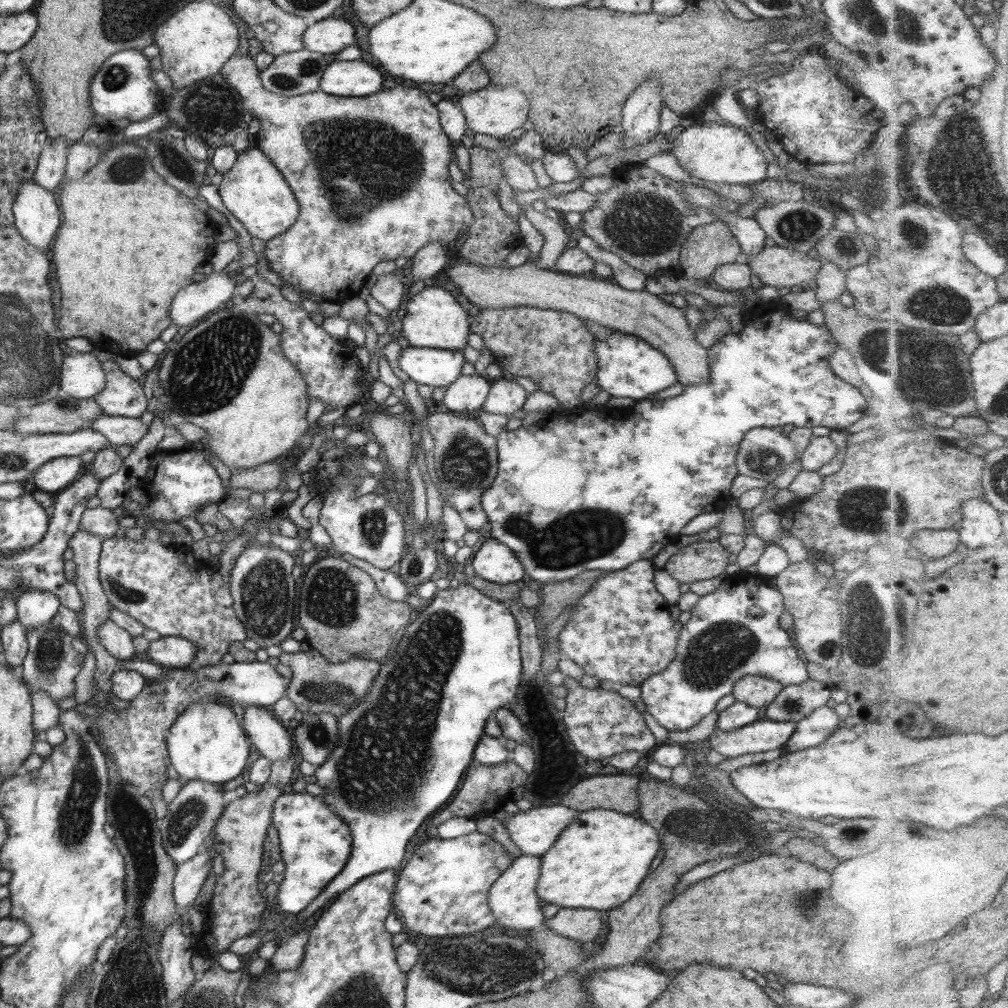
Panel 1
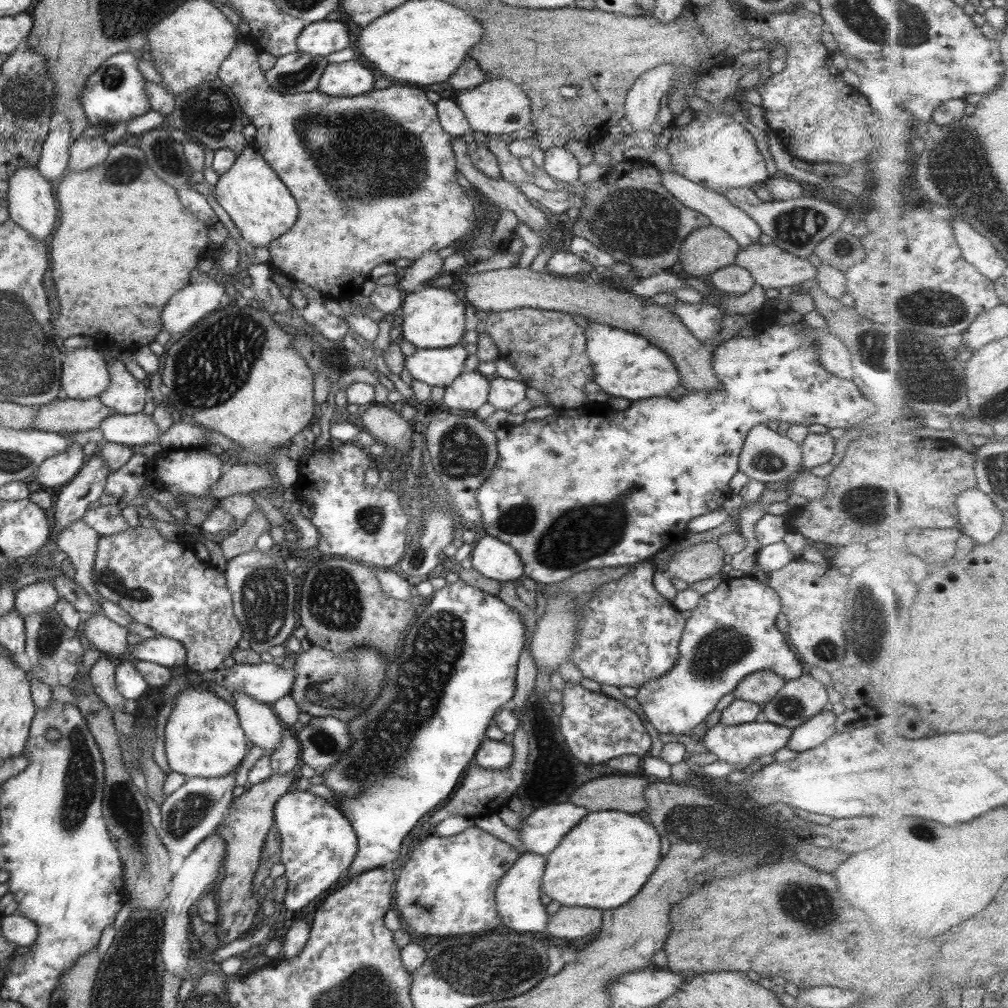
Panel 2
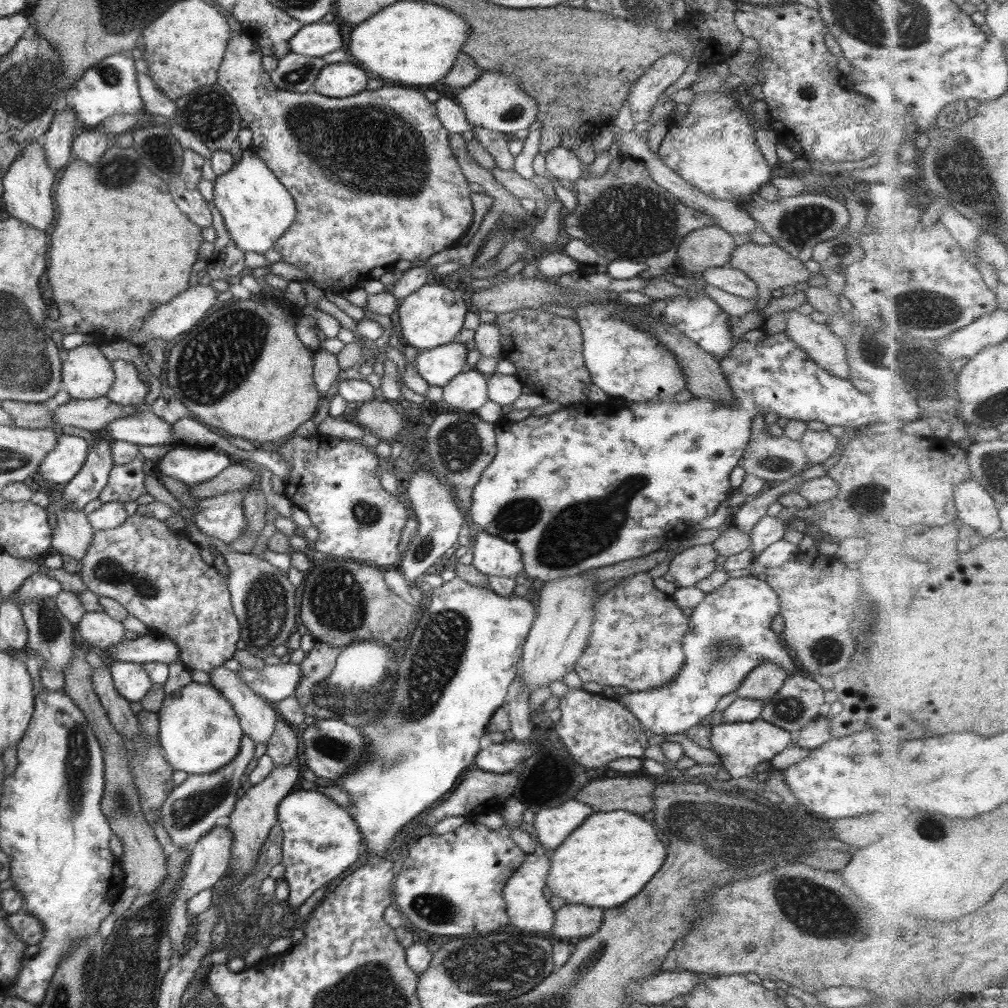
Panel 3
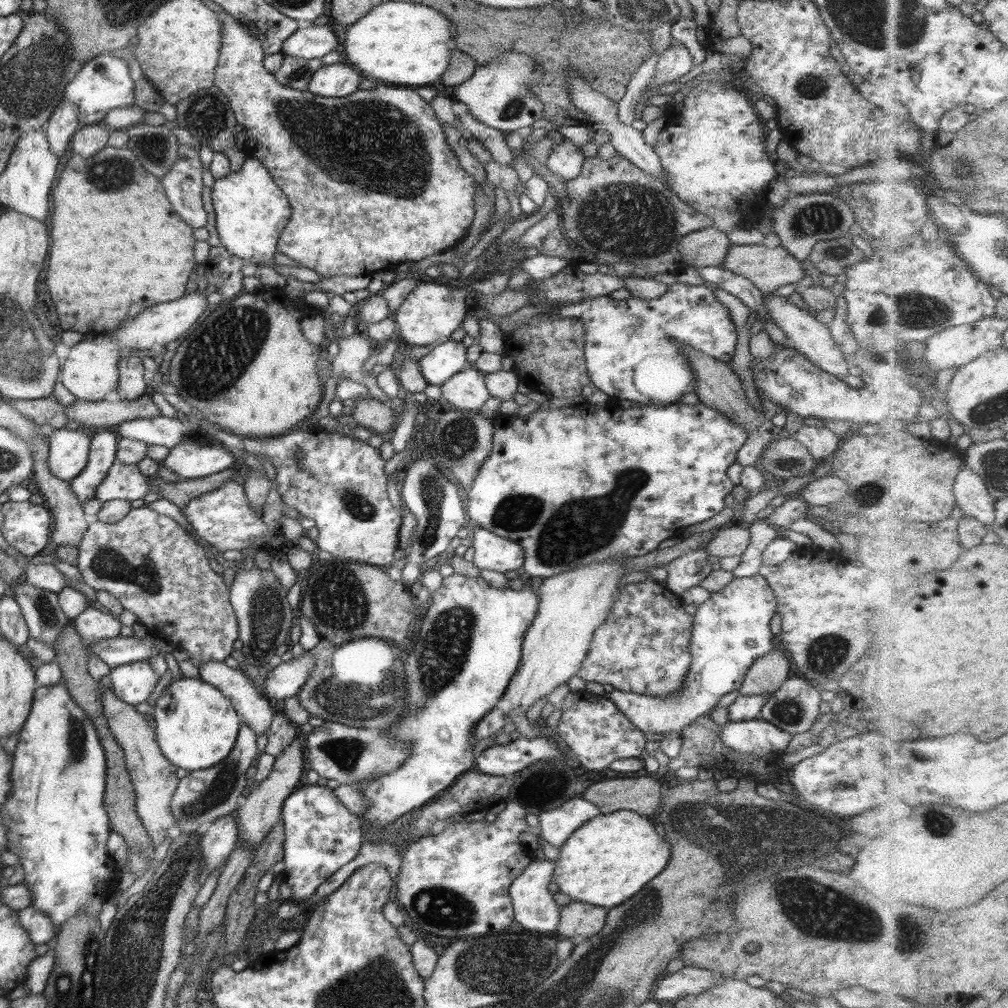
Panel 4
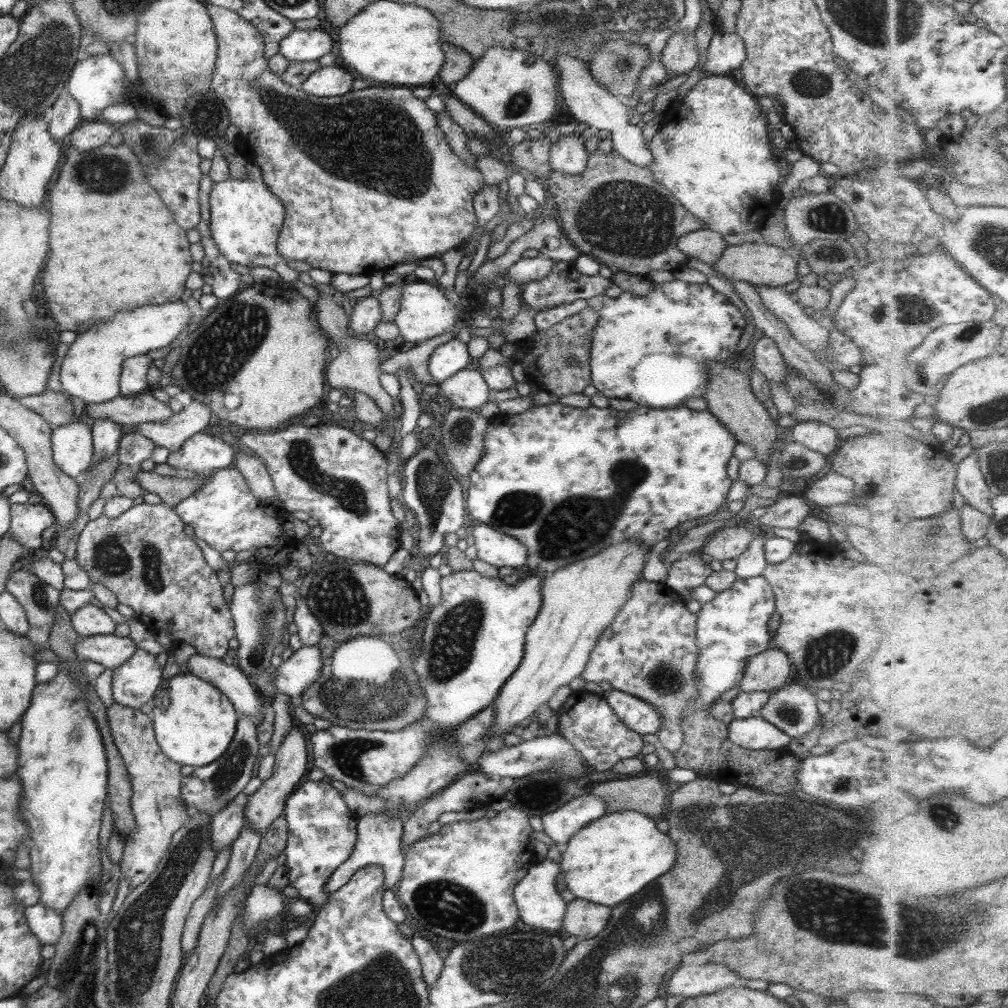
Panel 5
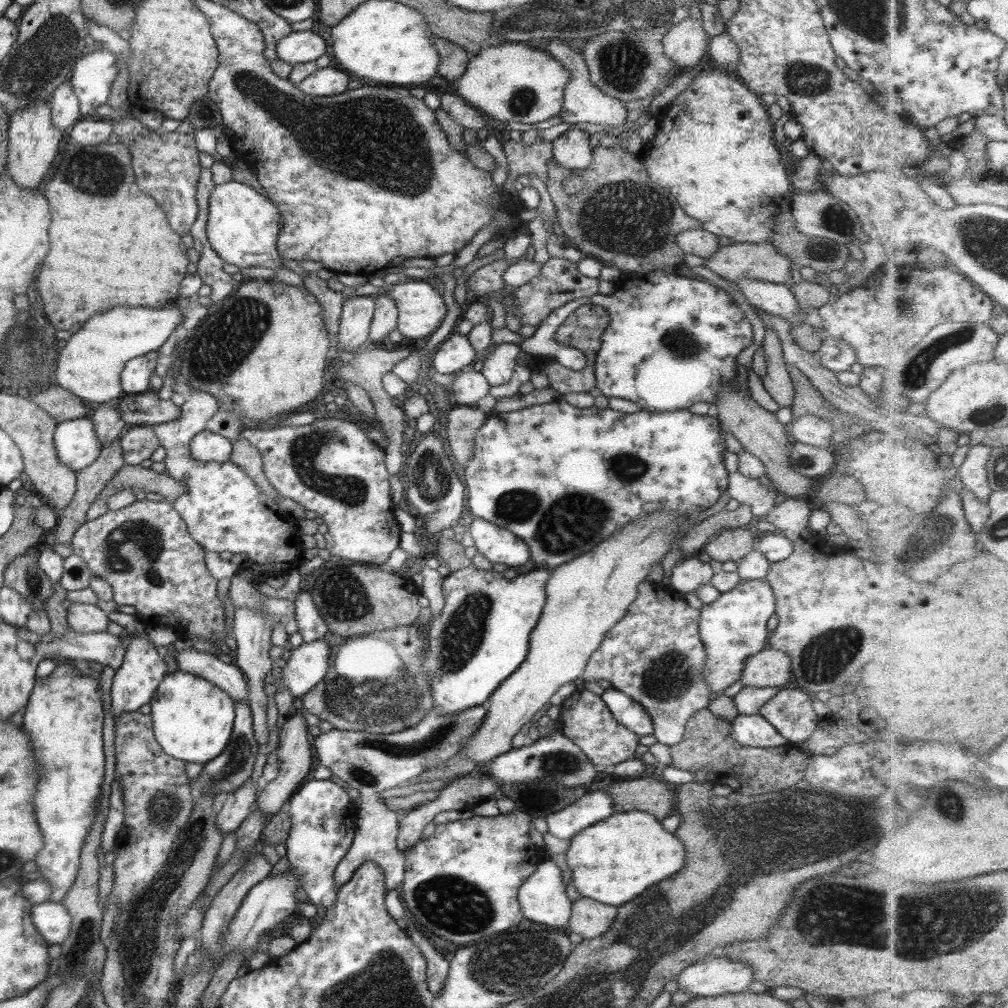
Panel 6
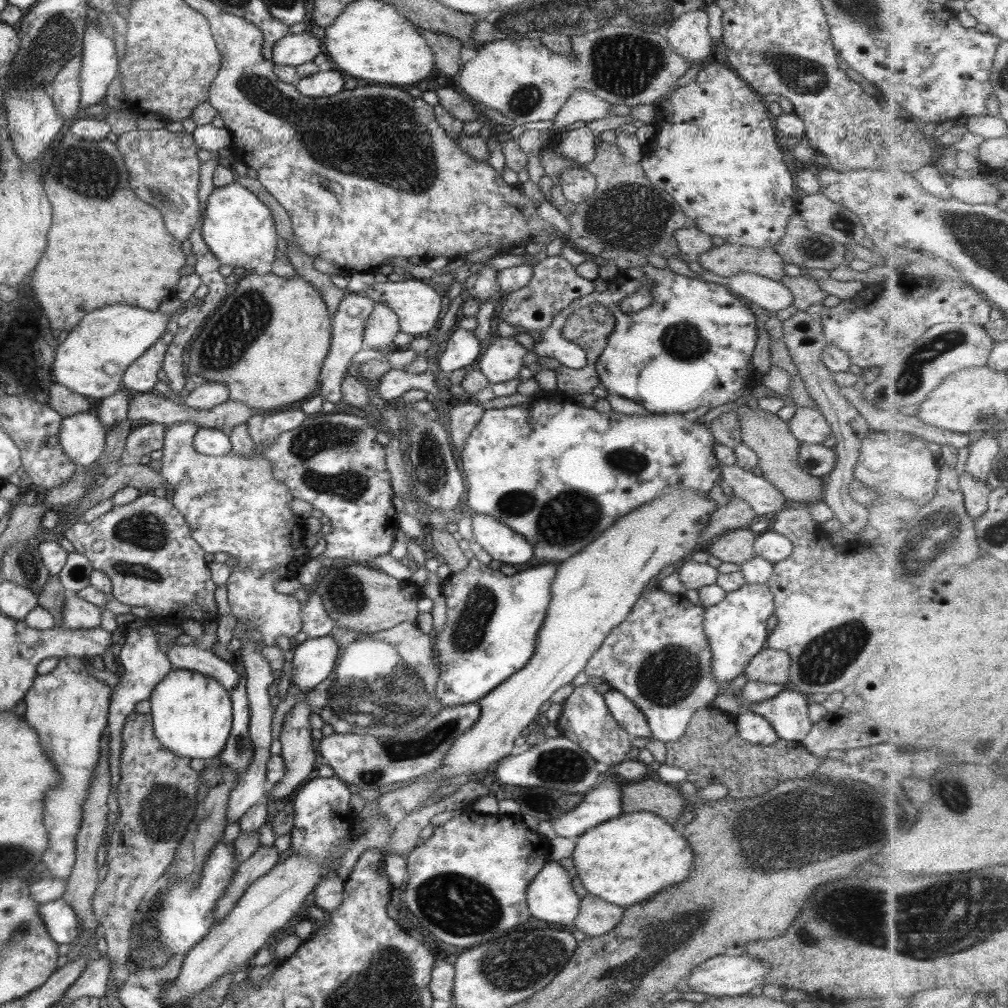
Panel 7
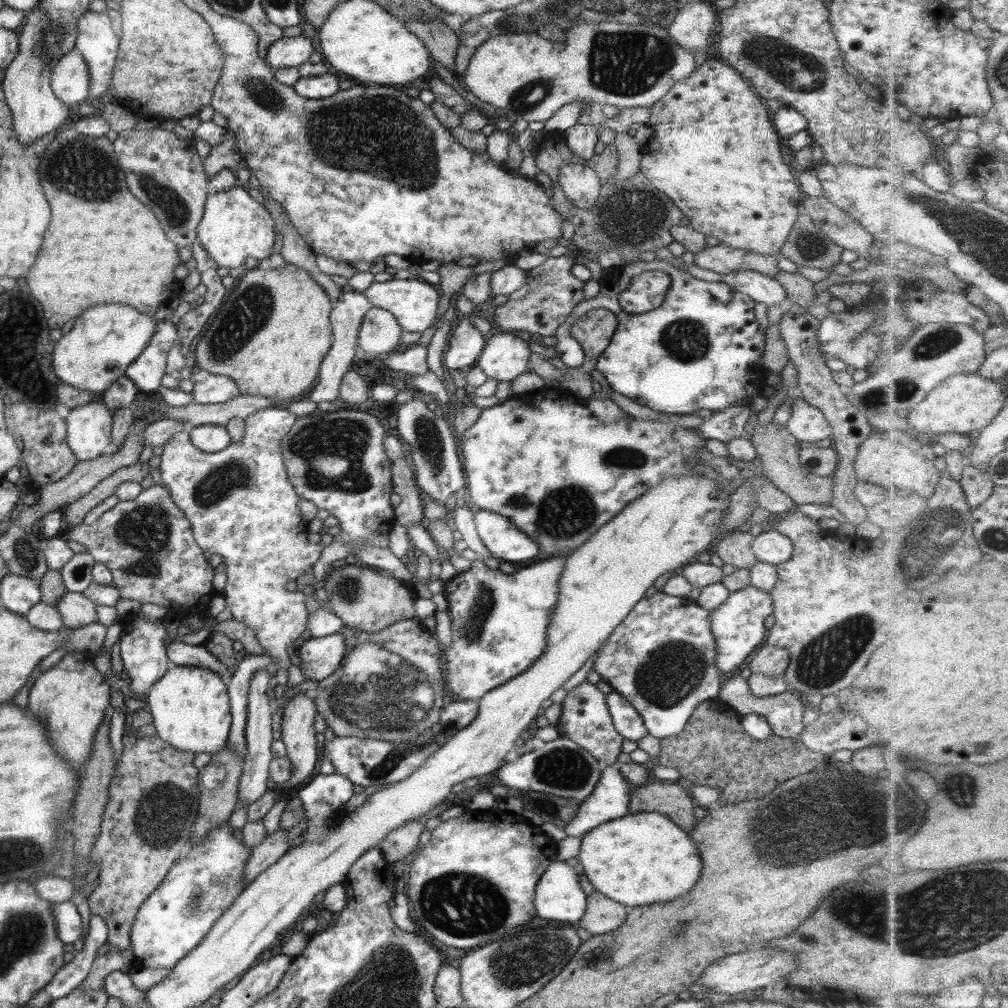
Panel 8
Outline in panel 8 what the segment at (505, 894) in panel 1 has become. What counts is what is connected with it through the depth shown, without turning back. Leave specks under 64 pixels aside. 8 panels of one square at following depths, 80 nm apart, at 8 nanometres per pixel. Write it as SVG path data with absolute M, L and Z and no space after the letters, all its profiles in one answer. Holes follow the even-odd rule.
M565 861L550 862L535 885L533 908L545 920L571 926L585 913L585 901L577 875Z

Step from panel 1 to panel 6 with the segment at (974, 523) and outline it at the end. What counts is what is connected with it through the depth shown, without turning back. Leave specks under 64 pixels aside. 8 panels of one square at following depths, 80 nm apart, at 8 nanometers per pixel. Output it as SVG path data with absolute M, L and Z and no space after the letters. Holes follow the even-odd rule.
M979 444L970 447L963 464L959 468L959 478L979 501L987 503L992 488L987 476L987 463L992 455L992 447Z

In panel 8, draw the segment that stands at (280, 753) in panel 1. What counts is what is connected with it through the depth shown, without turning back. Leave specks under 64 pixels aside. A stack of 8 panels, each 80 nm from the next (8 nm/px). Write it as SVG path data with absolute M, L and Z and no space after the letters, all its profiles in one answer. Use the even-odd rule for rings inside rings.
M173 641L166 646L166 657L172 666L194 666L208 668L211 672L226 683L230 680L232 672L202 645L189 645L183 641Z

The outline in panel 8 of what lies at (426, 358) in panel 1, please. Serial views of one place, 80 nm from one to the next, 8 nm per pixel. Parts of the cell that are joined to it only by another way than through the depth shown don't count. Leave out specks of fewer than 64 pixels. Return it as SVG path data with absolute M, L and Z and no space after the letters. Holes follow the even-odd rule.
M465 317L460 320L449 339L449 346L443 358L445 370L460 369L462 366L475 364L481 354L486 335L477 331Z

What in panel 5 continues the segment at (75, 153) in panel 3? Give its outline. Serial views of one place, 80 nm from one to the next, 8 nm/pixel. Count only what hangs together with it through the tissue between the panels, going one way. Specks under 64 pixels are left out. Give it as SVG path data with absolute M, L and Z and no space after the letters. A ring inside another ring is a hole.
M104 120L81 122L68 135L66 146L75 147L79 152L107 143L107 139L116 126Z

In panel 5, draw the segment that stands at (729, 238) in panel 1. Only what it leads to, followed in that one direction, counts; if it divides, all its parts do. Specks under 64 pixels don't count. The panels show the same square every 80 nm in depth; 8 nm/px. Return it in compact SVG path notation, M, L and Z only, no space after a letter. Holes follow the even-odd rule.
M707 228L692 230L677 237L676 247L687 257L705 264L715 262L727 246L723 236Z

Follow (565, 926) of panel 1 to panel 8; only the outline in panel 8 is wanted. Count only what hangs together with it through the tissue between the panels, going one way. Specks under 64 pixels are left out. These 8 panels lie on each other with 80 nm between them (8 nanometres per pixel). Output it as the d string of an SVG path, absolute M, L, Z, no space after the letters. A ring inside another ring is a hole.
M593 892L586 898L585 913L578 920L578 925L592 935L602 935L619 928L625 919L625 908L621 904Z

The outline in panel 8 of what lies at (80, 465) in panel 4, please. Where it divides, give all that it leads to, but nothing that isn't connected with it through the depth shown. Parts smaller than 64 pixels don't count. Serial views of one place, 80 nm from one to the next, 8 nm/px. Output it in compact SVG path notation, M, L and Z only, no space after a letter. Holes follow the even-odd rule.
M99 402L70 410L65 417L66 443L77 461L93 460L109 449L112 412Z

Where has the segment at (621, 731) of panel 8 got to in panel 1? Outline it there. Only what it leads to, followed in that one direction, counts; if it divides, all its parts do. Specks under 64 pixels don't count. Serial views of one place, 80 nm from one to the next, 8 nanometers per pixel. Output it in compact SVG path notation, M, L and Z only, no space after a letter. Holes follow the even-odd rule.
M756 575L723 576L720 585L709 594L699 597L690 610L690 618L680 630L673 660L657 674L647 677L638 687L640 700L653 720L668 732L690 732L698 722L713 712L717 700L732 692L736 680L741 677L762 676L785 686L797 686L807 679L806 662L793 647L787 631L777 624L779 614L784 612L782 596L770 584Z

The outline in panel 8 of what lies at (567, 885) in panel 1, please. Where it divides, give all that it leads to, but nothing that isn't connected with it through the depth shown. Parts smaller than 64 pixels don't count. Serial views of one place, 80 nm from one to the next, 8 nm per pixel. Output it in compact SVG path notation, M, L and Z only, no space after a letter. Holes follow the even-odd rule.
M656 812L628 813L625 818L608 820L593 828L580 844L579 856L576 858L583 866L587 880L593 888L607 898L623 904L623 906L649 906L655 902L667 902L687 894L695 882L699 880L701 860L695 843L685 834L684 830L677 828L669 817Z

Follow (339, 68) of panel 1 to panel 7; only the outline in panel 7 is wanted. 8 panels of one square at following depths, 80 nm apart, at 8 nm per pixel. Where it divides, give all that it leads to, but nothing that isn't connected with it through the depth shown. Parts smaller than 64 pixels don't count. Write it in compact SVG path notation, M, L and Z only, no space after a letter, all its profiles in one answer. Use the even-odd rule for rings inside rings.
M331 66L326 70L317 71L315 74L298 79L295 84L299 94L317 98L333 96L343 90L343 76L331 72Z

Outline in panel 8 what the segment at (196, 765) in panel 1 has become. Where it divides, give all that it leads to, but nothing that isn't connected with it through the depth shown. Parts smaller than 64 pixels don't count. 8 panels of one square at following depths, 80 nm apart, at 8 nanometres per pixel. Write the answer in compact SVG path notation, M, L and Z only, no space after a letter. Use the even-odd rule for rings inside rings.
M169 666L161 679L145 692L157 736L193 754L217 752L227 742L231 722L226 686L227 683L208 668Z

